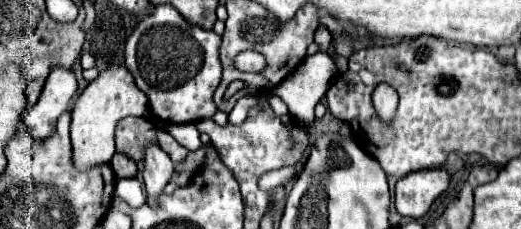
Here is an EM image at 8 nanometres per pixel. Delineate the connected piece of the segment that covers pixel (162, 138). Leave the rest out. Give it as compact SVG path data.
M158 127L156 135L158 135L158 145L170 155L170 159L172 159L174 163L182 163L182 161L190 155L190 151L188 151L186 147L182 147L168 131L164 131L164 129Z

